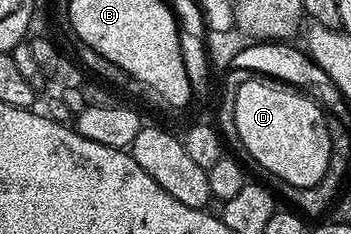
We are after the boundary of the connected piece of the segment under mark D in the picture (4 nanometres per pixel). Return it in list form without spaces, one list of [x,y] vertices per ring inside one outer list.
[[[251,78],[239,86],[239,95],[235,98],[235,130],[241,139],[240,147],[249,151],[249,156],[265,172],[278,176],[282,185],[290,188],[315,186],[331,158],[331,138],[329,137],[329,120],[321,104],[309,94],[270,78]]]

